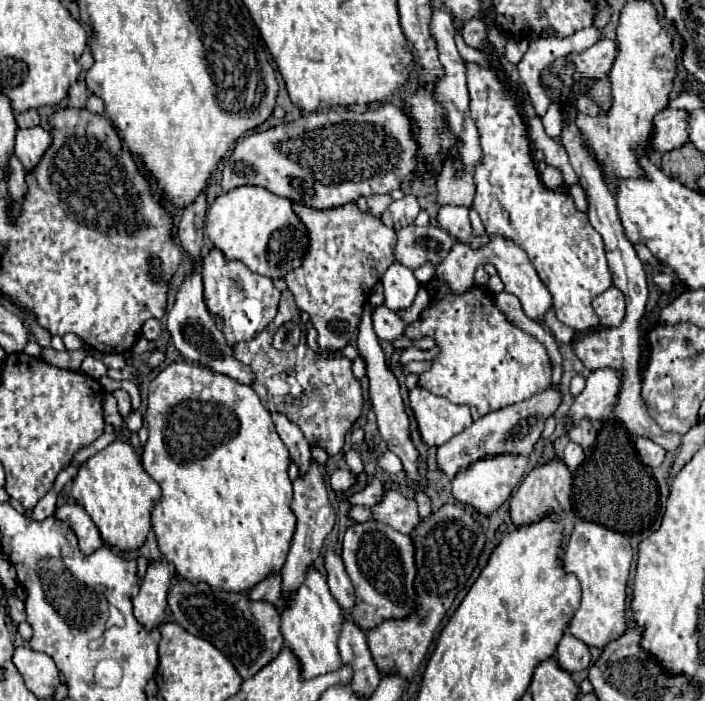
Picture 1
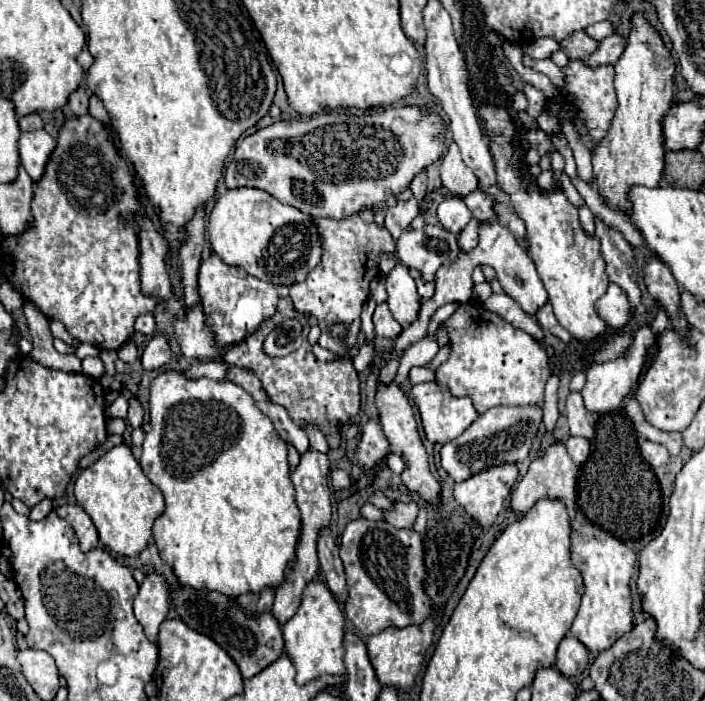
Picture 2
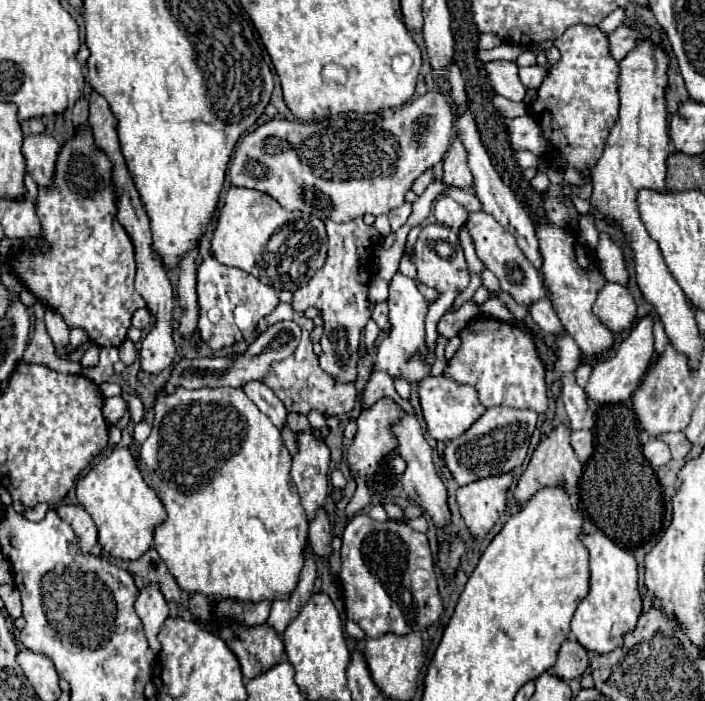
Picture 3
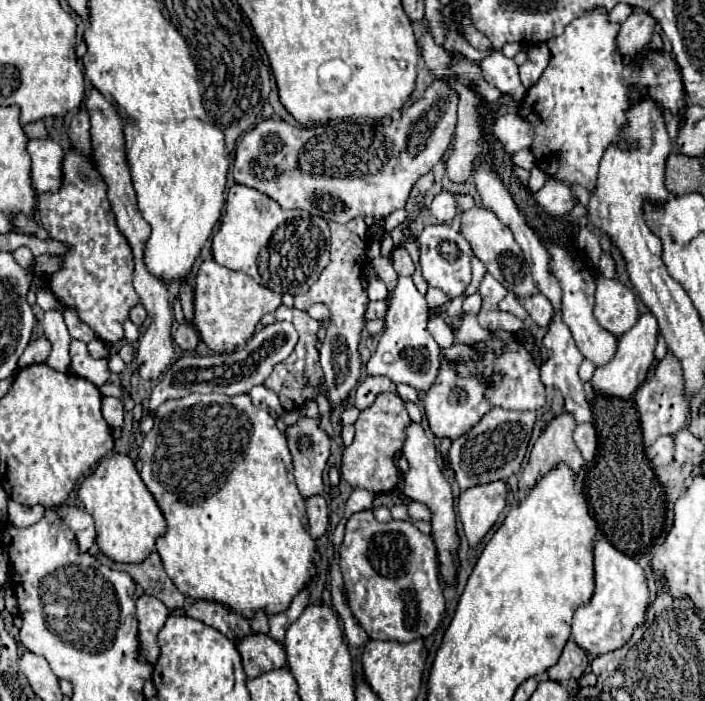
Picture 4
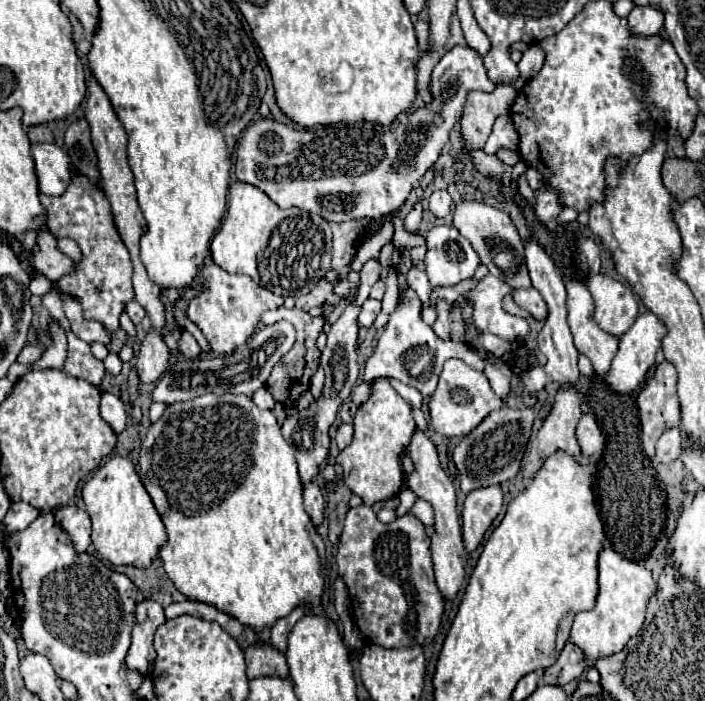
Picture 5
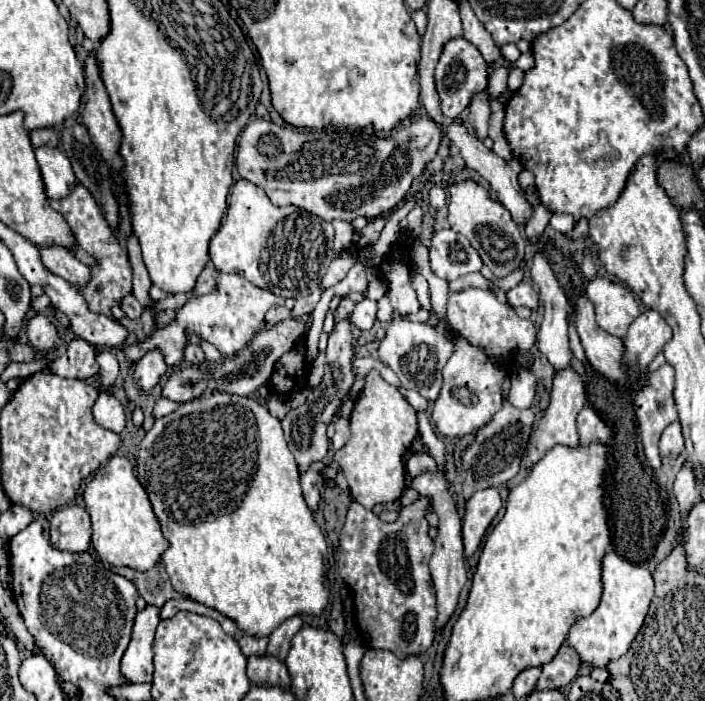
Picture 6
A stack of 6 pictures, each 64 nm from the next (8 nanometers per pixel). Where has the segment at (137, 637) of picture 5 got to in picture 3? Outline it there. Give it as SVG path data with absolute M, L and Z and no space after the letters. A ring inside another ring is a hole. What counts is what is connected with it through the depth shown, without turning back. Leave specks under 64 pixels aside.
M146 586L138 594L134 608L136 608L136 614L142 620L144 634L146 634L146 640L148 640L152 652L158 654L160 642L158 642L156 634L158 634L160 626L164 624L164 620L168 618L168 604L166 604L164 596L160 596L160 590L156 586Z

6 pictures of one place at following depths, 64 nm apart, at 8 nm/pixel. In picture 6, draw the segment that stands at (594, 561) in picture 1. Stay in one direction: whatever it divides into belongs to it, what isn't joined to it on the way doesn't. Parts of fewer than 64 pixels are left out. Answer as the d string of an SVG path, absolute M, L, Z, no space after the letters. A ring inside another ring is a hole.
M614 552L604 556L602 582L604 582L604 592L600 606L588 618L578 620L568 634L568 644L578 652L580 662L594 668L606 668L608 662L618 660L628 652L630 644L634 642L638 630L644 624L650 600L654 596L654 580L650 570L626 562Z

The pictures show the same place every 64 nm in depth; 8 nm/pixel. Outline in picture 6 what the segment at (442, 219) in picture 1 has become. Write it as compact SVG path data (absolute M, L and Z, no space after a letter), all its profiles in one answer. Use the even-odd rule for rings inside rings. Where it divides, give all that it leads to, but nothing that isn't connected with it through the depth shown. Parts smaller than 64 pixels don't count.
M432 186L430 192L428 192L428 198L430 198L430 206L436 208L436 210L446 206L446 192L444 192L442 186Z

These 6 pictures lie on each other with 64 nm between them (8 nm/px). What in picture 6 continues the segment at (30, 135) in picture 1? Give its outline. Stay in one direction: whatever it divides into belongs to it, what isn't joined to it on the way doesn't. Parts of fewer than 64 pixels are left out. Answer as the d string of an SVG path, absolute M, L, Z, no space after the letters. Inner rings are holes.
M36 148L36 160L46 184L48 198L64 198L76 186L70 160L58 148Z

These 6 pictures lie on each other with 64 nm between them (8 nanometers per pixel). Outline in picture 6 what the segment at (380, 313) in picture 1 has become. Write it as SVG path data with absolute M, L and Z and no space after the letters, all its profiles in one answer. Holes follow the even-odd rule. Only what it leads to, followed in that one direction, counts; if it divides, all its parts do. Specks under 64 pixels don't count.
M368 298L358 302L352 316L350 316L350 322L360 330L370 330L374 320L376 320L376 302L372 302Z

